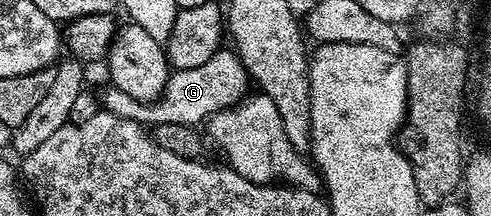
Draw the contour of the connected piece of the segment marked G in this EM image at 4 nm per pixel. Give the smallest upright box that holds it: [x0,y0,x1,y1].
[102,50,250,126]

